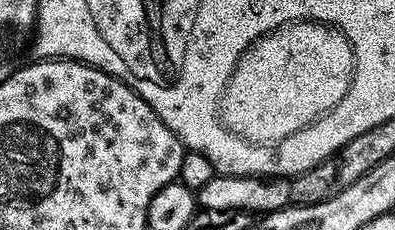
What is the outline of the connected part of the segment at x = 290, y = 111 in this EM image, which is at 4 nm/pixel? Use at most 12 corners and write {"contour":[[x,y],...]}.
{"contour":[[284,28],[236,63],[221,114],[252,140],[348,84],[348,44]]}

